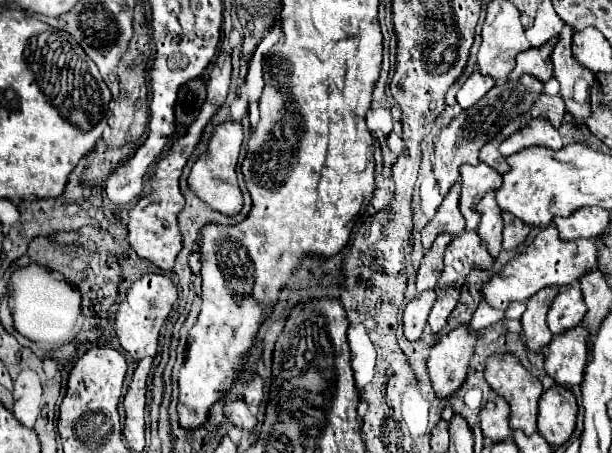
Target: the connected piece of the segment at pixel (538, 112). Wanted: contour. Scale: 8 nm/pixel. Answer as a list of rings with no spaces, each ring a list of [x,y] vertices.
[[[543,94],[543,96],[533,104],[533,108],[529,110],[527,118],[543,116],[543,118],[551,120],[551,124],[553,124],[555,128],[559,128],[559,126],[561,126],[561,120],[563,120],[563,114],[565,114],[565,104],[563,104],[561,96],[559,96],[559,94],[557,94],[557,96],[545,96],[545,94]]]

